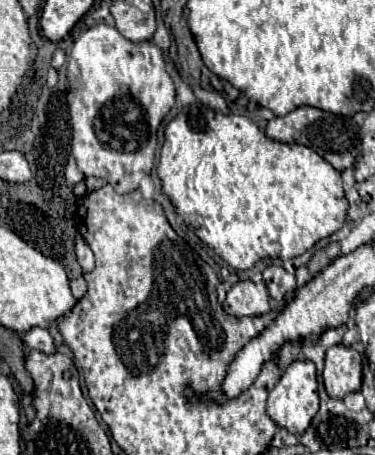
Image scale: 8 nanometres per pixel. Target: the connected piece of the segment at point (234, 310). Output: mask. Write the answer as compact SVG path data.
M240 280L236 282L228 298L224 300L224 310L230 316L242 318L242 316L258 316L270 312L270 294L264 282L250 282Z

